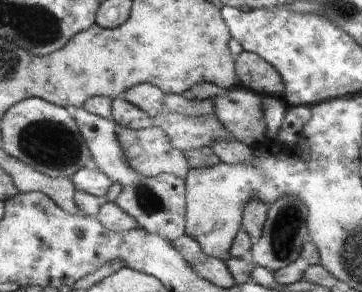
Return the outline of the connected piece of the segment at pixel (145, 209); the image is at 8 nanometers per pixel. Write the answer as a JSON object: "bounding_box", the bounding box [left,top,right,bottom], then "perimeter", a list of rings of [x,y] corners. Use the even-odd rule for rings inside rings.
{"bounding_box":[71,107,187,242],"perimeter":[[[82,107],[71,110],[85,143],[85,149],[91,151],[95,165],[111,180],[121,184],[121,191],[114,203],[120,205],[132,216],[139,227],[148,233],[161,235],[171,242],[179,239],[187,231],[187,182],[169,173],[156,177],[146,177],[137,172],[127,161],[118,133],[122,130],[115,121],[87,112]]]}

